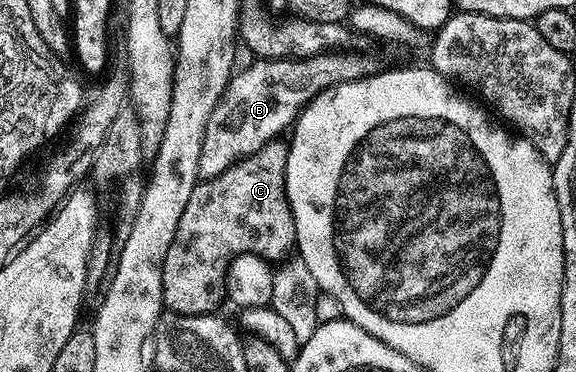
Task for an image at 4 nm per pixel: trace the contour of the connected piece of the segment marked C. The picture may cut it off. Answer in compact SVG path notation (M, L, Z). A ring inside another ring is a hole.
M283 140L265 144L265 148L233 164L221 176L201 180L195 185L189 204L185 204L185 212L181 212L173 244L169 244L163 265L163 305L172 315L189 318L215 314L218 306L225 302L229 264L239 254L256 254L275 264L296 249L295 225L285 188L287 147L288 143Z

